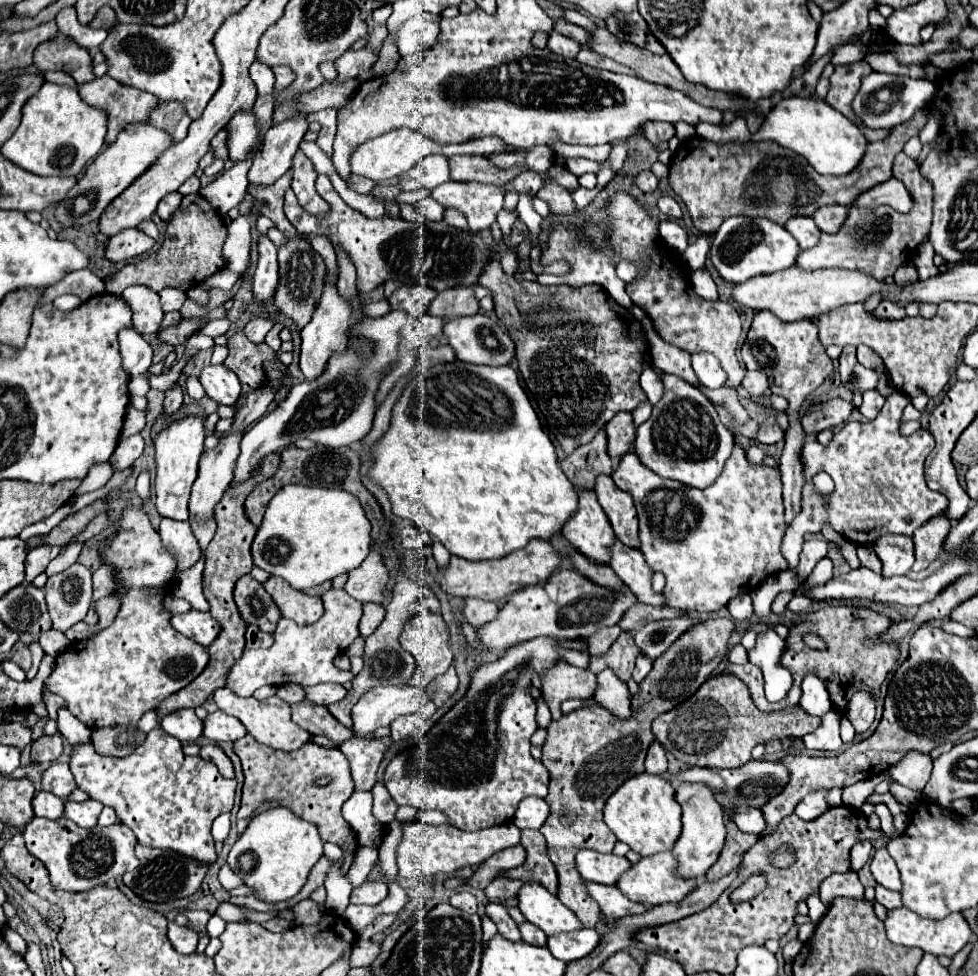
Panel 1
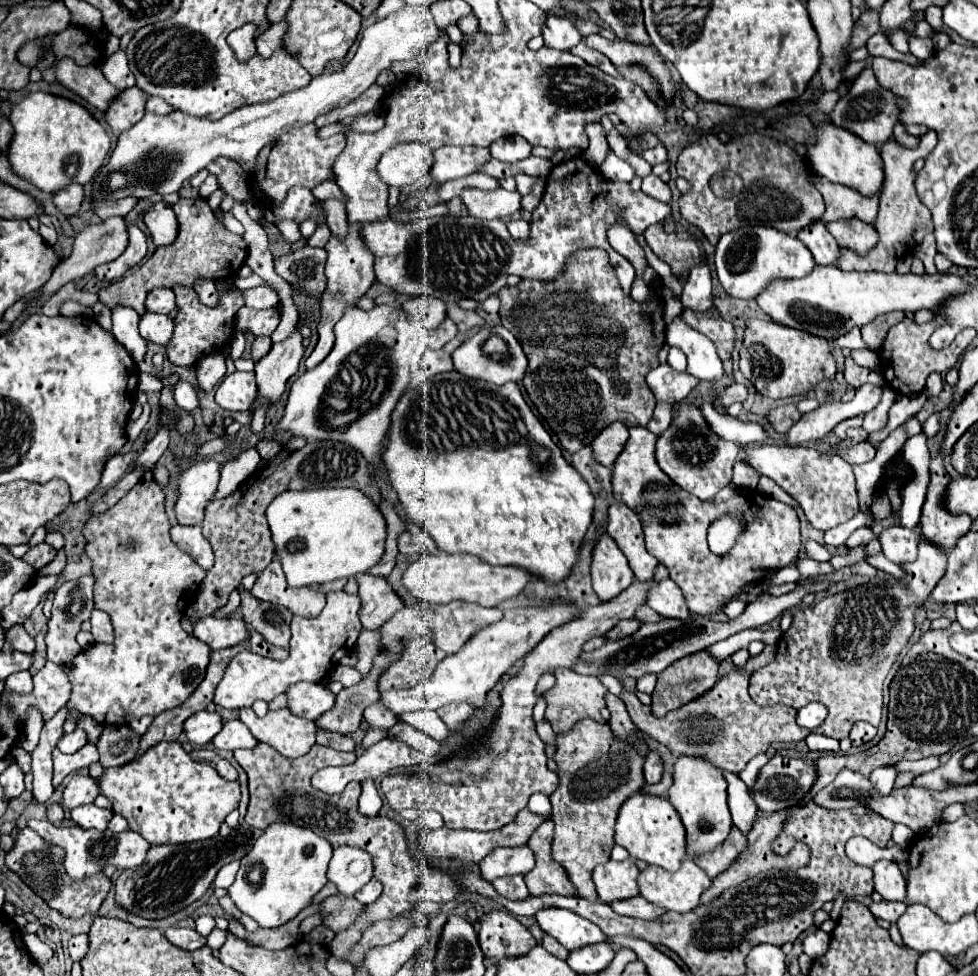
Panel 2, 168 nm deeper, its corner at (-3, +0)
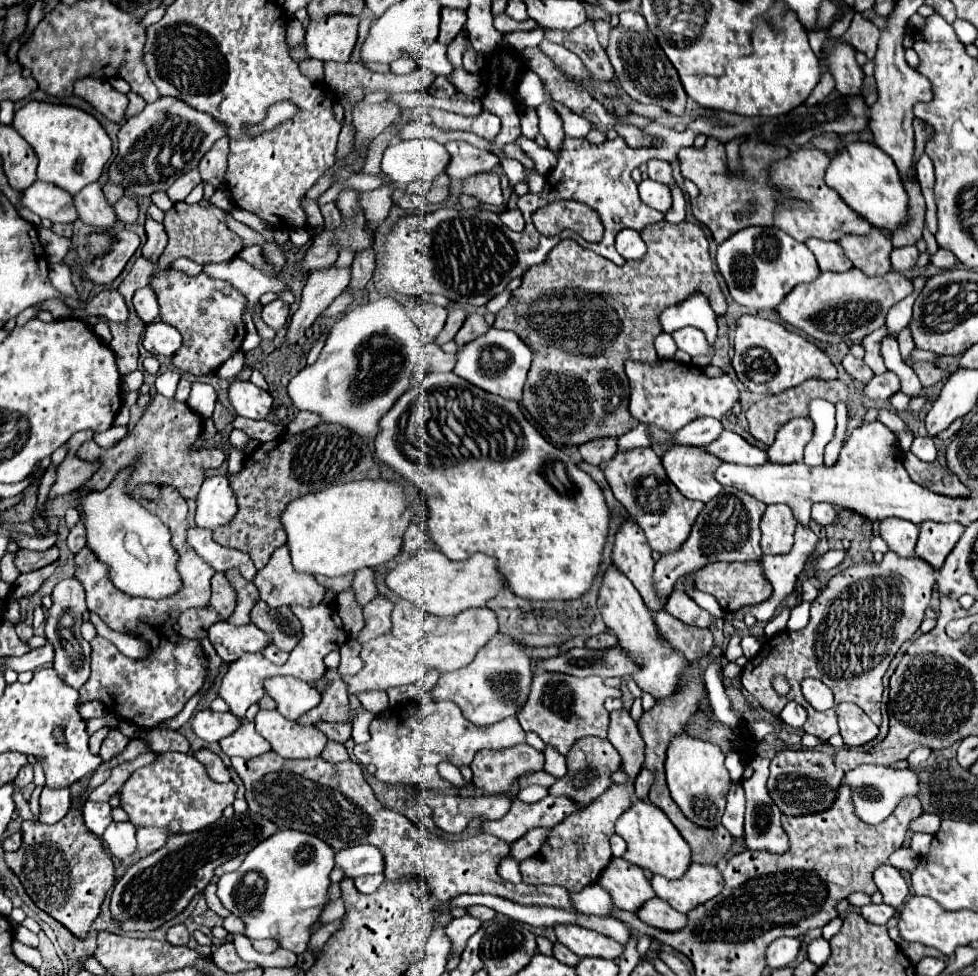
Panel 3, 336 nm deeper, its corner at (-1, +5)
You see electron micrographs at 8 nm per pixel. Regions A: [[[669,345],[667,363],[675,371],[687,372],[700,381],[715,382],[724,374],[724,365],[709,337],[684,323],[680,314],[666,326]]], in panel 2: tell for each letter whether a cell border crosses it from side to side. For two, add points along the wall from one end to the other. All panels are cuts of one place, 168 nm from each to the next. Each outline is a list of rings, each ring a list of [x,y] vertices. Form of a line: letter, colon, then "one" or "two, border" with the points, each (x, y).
A: two, border (670, 347), (675, 346), (684, 355), (686, 371)

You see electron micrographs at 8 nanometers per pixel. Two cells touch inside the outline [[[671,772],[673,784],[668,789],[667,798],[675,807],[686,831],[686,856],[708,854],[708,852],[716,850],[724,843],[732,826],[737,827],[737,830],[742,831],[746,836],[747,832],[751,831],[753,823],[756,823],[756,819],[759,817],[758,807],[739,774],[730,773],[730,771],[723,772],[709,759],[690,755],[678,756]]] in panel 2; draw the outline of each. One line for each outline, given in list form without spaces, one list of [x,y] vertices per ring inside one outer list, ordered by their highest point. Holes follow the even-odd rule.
[[[682,755],[672,770],[673,784],[668,800],[675,807],[686,831],[686,856],[708,854],[720,847],[731,832],[732,819],[728,806],[728,783],[723,771],[709,759]]]
[[[725,771],[723,776],[728,783],[728,806],[732,826],[737,827],[737,830],[747,836],[747,832],[751,831],[753,823],[756,823],[756,819],[759,817],[758,807],[739,774]]]

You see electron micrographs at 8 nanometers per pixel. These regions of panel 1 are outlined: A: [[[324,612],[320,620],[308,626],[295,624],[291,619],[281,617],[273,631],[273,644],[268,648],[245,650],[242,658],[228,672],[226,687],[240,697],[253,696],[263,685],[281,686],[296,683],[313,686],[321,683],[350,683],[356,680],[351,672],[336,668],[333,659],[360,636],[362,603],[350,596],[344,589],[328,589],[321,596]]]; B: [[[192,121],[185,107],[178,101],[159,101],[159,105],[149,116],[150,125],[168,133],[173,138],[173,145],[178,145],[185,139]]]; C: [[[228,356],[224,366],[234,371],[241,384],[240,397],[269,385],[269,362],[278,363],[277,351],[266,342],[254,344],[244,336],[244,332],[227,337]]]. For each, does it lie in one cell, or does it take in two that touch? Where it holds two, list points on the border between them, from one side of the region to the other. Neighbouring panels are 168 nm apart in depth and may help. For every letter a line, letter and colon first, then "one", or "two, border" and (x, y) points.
A: one
B: one
C: one

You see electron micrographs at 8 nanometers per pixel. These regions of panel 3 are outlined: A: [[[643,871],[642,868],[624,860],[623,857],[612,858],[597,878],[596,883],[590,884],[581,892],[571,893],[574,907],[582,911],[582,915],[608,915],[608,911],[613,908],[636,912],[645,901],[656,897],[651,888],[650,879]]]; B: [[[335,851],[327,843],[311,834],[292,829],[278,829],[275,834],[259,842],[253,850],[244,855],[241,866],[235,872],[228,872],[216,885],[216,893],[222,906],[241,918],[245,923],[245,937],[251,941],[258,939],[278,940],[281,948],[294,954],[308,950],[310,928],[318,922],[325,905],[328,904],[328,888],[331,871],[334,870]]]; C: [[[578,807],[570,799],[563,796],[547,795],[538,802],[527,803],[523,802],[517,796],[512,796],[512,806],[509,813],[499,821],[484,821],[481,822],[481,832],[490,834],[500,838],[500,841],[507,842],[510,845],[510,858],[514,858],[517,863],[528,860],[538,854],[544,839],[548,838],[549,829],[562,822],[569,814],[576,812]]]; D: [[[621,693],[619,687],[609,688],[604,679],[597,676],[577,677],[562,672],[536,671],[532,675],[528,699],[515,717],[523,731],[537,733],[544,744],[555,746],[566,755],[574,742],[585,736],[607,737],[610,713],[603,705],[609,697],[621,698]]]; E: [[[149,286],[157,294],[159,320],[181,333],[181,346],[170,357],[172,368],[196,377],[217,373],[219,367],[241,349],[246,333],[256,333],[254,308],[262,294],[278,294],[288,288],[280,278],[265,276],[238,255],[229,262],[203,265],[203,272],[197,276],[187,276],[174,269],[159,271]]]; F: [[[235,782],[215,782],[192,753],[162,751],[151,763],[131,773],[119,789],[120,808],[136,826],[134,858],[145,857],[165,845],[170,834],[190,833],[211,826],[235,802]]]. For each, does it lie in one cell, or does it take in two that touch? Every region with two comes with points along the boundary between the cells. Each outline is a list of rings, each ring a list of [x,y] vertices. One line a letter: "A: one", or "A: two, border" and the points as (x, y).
A: two, border (595, 883), (598, 883), (609, 894), (611, 904), (614, 907)
B: one
C: two, border (548, 829), (543, 827), (533, 828), (510, 845)
D: one
E: two, border (203, 273), (229, 281), (243, 294), (246, 303), (241, 319), (246, 332)
F: two, border (136, 829), (139, 826), (155, 826), (170, 833)

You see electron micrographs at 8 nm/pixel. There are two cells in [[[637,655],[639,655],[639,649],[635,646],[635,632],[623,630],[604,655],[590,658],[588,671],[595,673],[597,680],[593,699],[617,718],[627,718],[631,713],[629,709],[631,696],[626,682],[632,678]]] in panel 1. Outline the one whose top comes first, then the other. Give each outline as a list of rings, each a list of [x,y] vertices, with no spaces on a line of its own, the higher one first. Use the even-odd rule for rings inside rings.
[[[623,630],[604,655],[591,656],[588,671],[597,674],[609,668],[623,682],[628,682],[632,678],[637,655],[639,649],[635,646],[635,632]]]
[[[609,668],[598,672],[595,676],[597,686],[593,699],[617,718],[629,717],[631,696],[628,684],[613,674]]]

